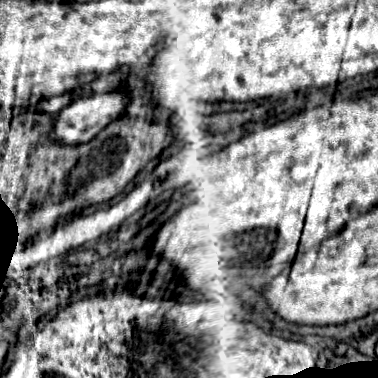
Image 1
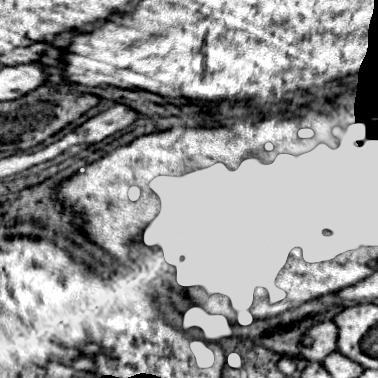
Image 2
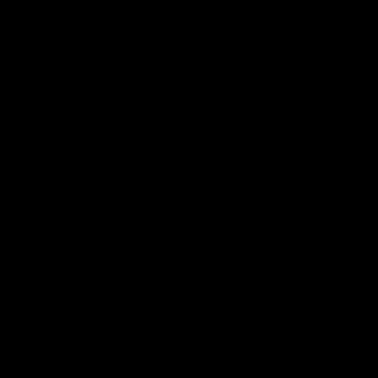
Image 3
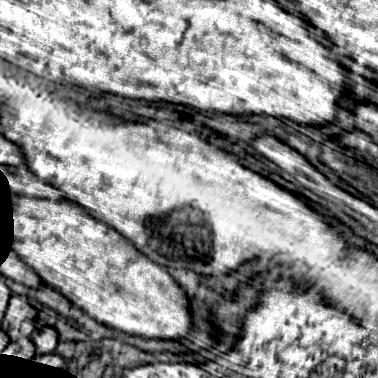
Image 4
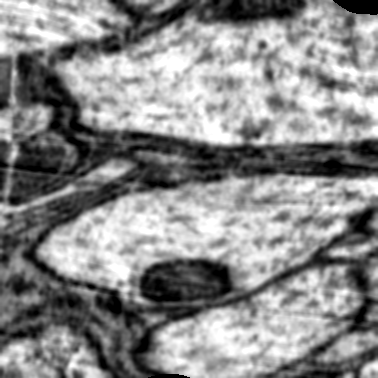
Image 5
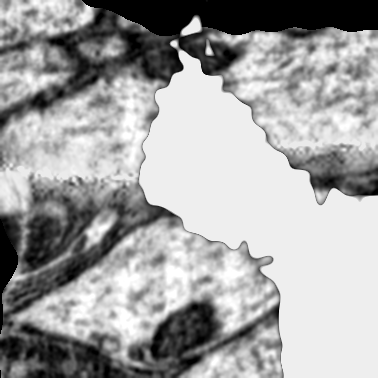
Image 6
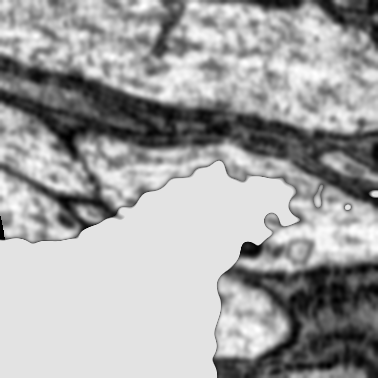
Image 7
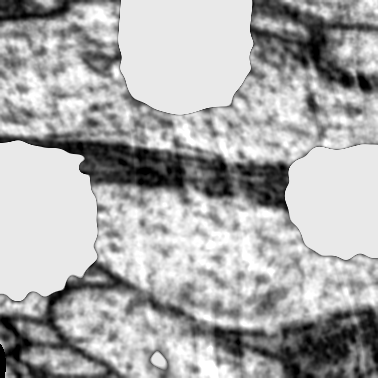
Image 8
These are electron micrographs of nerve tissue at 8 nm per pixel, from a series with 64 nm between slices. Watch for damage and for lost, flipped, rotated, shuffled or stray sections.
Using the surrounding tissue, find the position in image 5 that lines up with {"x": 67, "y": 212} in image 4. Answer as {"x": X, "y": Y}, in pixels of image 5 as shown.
{"x": 323, "y": 268}

